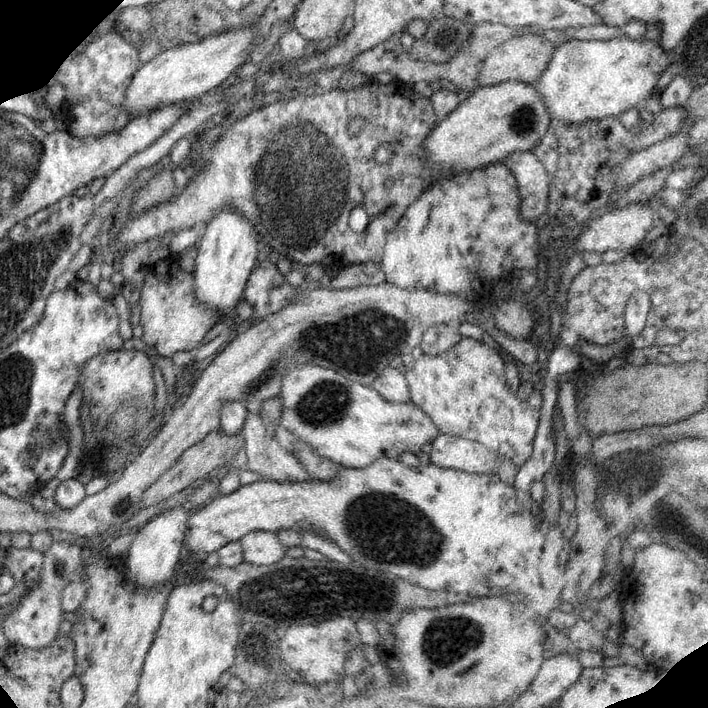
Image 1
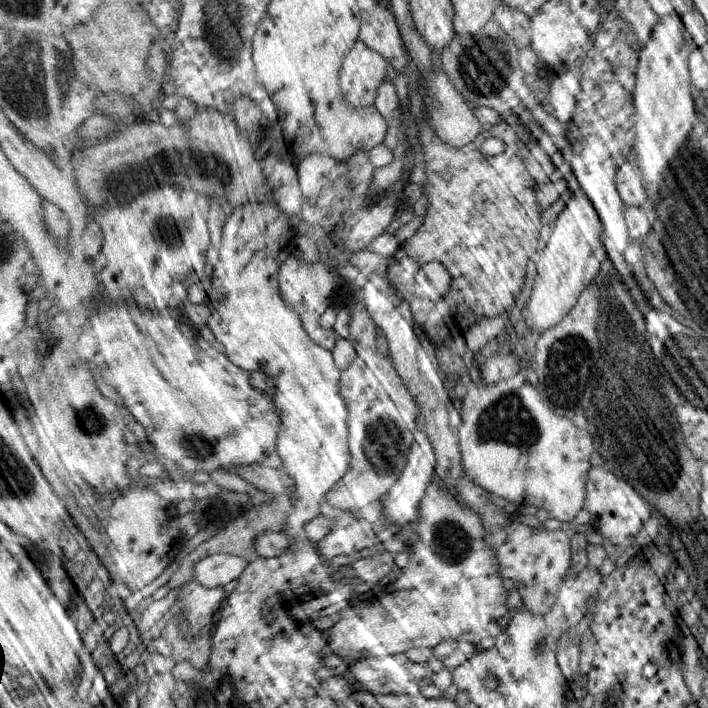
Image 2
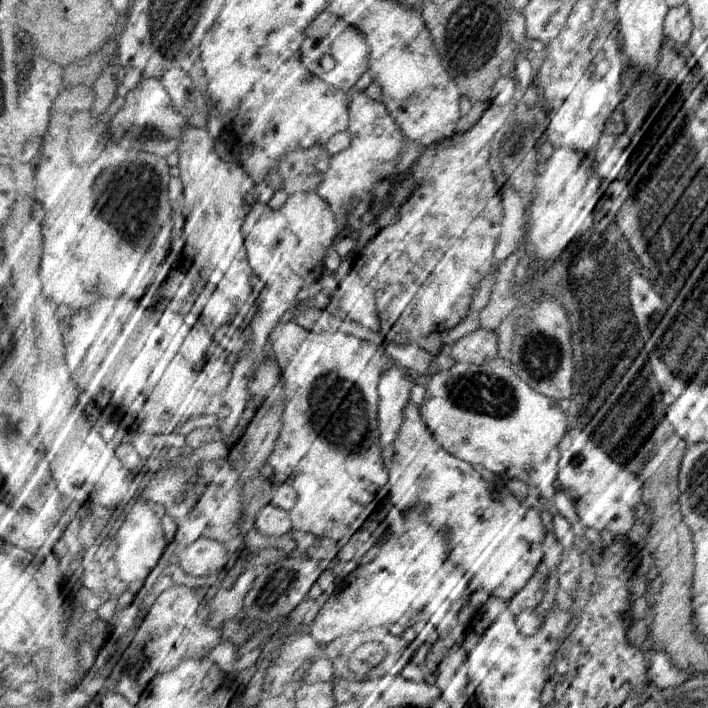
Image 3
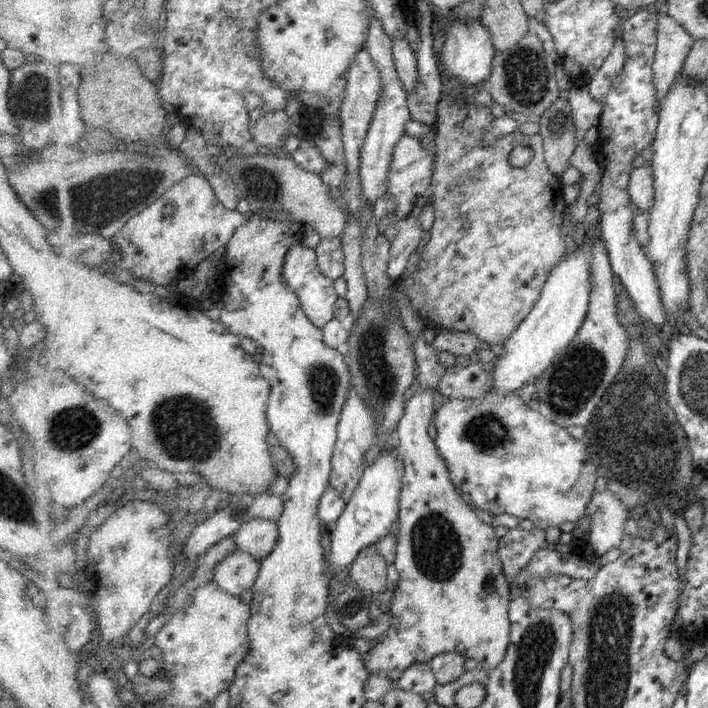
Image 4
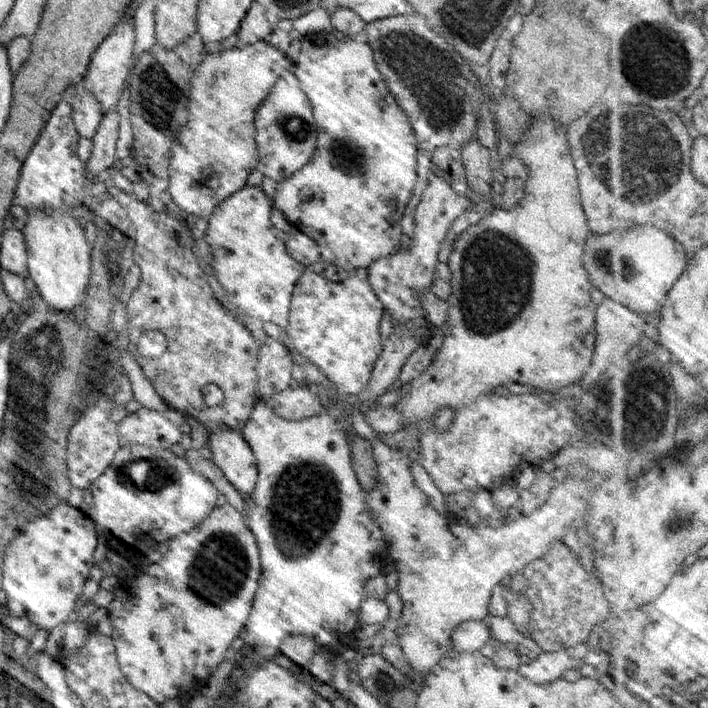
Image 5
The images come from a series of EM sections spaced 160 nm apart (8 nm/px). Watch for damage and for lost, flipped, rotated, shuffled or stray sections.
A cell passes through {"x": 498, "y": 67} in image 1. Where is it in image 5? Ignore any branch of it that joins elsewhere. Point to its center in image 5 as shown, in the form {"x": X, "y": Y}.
{"x": 174, "y": 10}

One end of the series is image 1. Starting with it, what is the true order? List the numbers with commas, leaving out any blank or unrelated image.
1, 4, 2, 3, 5

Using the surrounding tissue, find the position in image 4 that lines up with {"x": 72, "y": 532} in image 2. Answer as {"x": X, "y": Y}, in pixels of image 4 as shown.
{"x": 65, "y": 546}

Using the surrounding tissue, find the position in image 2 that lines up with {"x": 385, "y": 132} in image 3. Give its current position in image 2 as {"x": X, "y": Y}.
{"x": 412, "y": 144}

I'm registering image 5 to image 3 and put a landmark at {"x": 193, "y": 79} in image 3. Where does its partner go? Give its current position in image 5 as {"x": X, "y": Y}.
{"x": 426, "y": 168}

